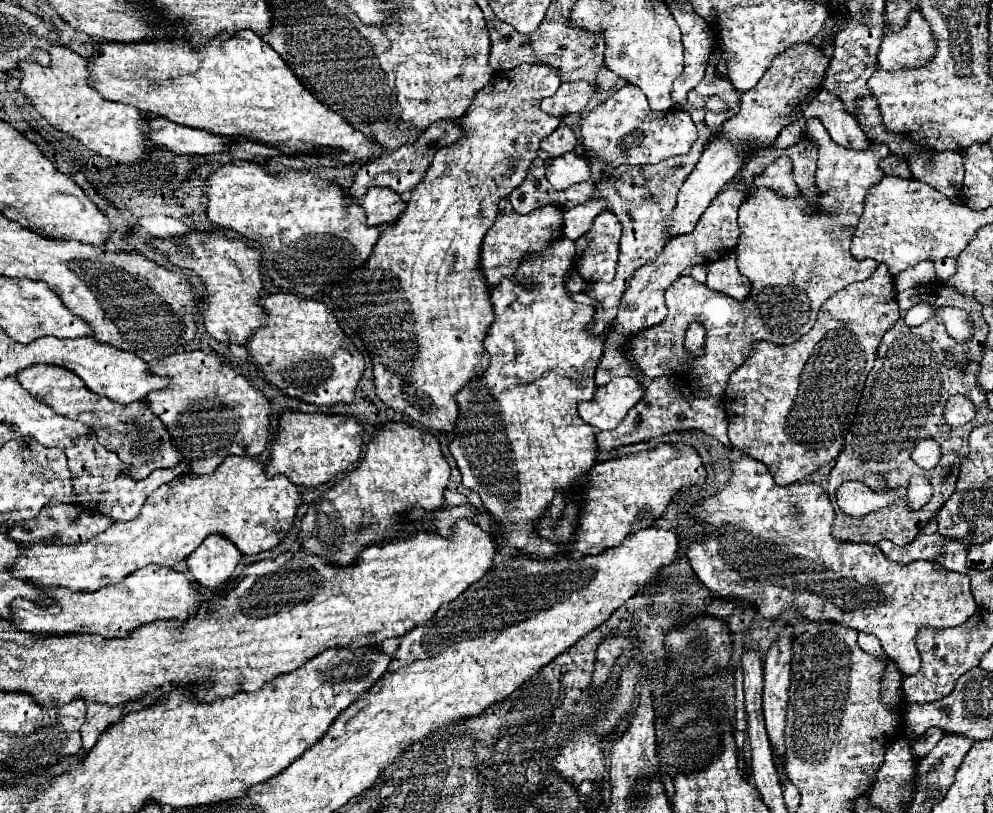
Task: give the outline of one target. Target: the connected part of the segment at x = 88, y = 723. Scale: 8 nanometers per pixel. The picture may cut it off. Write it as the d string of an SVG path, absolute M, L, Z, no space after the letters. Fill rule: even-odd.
M87 704L87 720L81 726L81 740L83 740L83 756L89 754L89 750L99 740L99 734L107 730L107 726L115 724L115 712L123 716L123 706L117 710L105 704Z

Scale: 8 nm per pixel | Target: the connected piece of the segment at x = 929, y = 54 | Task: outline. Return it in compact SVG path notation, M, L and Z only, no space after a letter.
M913 10L907 26L901 32L885 30L879 50L879 68L887 72L907 70L913 66L927 66L935 56L935 36L921 12Z

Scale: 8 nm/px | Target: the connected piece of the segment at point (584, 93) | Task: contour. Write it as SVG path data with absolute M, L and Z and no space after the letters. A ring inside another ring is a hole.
M585 80L563 82L553 96L541 100L541 110L557 118L561 118L563 112L569 112L569 118L561 118L561 120L571 122L571 118L581 114L581 110L589 104L595 92L597 92L597 84L589 84Z

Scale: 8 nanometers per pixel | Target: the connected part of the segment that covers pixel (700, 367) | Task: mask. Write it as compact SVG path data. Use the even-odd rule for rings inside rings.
M817 118L807 120L807 136L815 138L815 142L819 144L817 196L815 198L801 196L797 200L789 200L789 198L777 196L769 188L757 188L755 194L739 208L741 238L739 238L739 246L737 246L737 268L743 276L747 276L751 280L751 286L753 286L751 296L745 302L737 302L721 292L709 290L705 284L695 282L691 276L677 278L667 288L667 308L669 308L667 320L637 334L631 340L629 350L627 350L627 358L631 358L631 362L645 376L655 378L655 376L669 376L669 374L675 376L677 374L677 378L681 378L687 372L687 382L693 396L696 398L707 398L707 396L721 398L727 388L731 372L737 370L747 360L747 356L751 356L755 342L771 342L771 344L797 342L801 336L805 336L813 328L813 324L817 320L817 312L829 296L833 296L835 292L843 290L845 286L849 286L853 282L867 280L875 272L877 264L871 260L857 262L849 254L849 246L851 246L855 228L859 224L859 218L863 214L863 198L865 198L867 190L883 178L879 162L881 162L881 158L889 156L891 152L885 144L871 144L867 150L841 148L831 140L831 136L827 134L827 130L823 128L823 124ZM811 200L815 200L817 204L809 204L811 216L805 216L801 210L801 202L811 202ZM691 322L701 322L707 330L705 356L699 356L699 358L691 358L683 350L685 330Z

